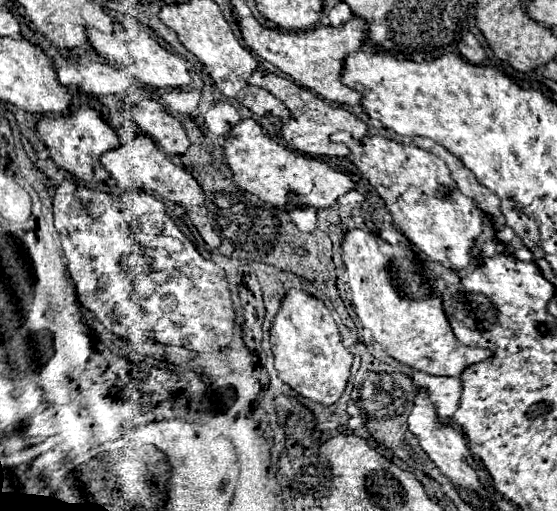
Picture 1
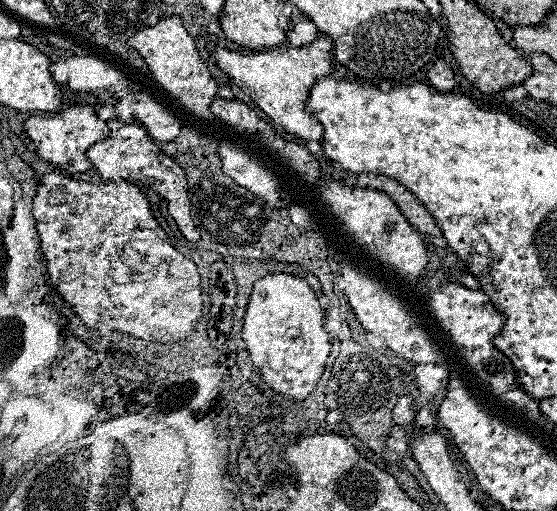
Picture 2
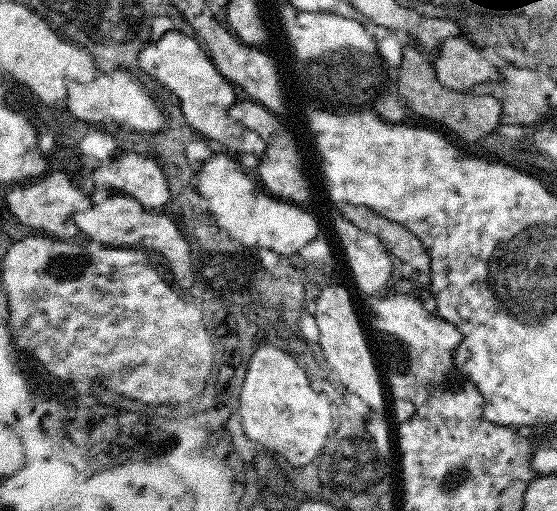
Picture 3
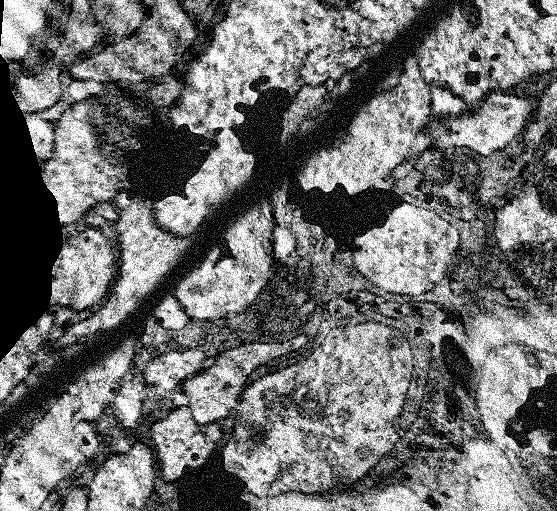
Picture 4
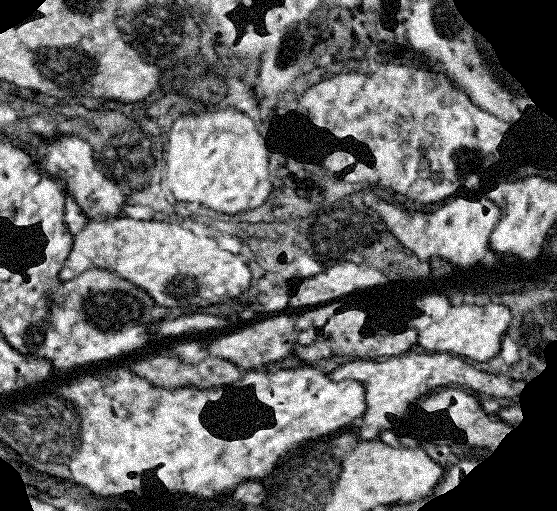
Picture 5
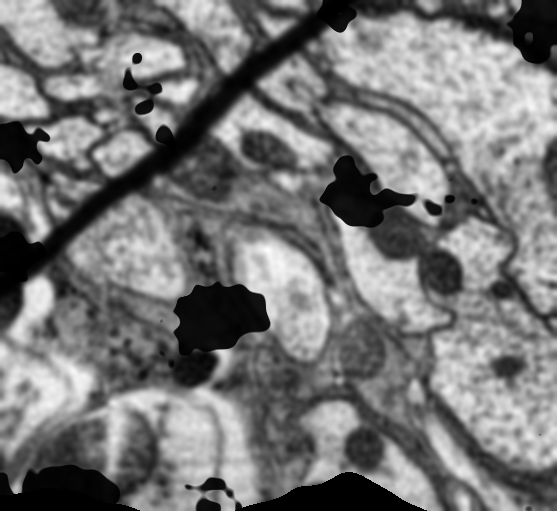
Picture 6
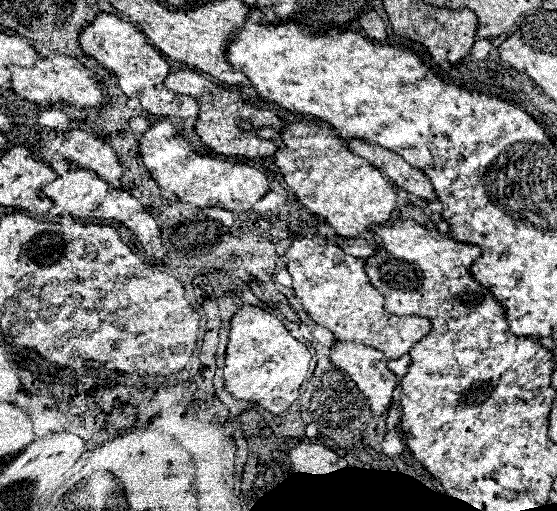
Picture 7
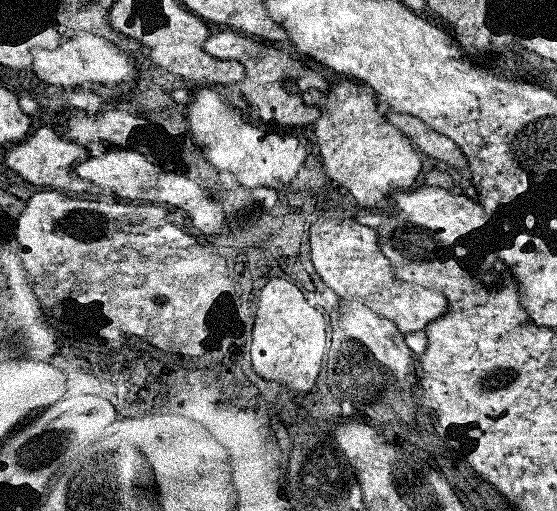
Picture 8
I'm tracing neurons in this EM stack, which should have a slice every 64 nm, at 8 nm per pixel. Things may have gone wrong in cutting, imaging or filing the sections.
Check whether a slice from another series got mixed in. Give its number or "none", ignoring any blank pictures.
none

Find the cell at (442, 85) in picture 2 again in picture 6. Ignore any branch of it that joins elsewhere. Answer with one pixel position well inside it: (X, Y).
(432, 4)

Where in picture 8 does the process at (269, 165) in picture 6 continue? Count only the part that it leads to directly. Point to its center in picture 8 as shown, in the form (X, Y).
(221, 132)

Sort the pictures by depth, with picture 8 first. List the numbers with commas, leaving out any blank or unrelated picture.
8, 7, 3, 5, 4, 1, 2, 6

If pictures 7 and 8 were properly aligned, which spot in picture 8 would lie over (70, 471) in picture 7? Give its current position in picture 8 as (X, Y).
(99, 432)

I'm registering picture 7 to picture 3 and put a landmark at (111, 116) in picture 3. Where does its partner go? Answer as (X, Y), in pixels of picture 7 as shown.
(58, 95)

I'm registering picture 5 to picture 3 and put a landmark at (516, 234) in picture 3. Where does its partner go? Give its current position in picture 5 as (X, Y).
(84, 434)

